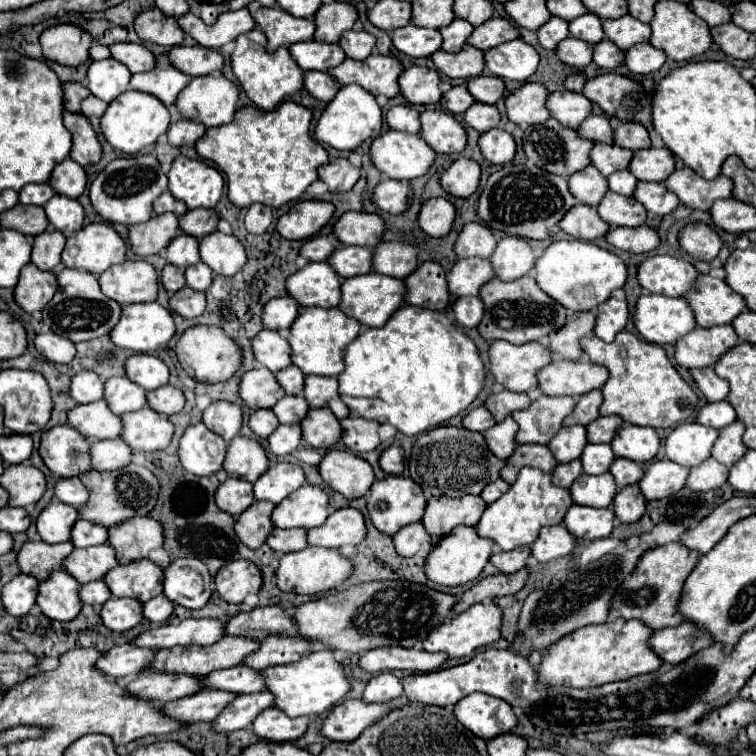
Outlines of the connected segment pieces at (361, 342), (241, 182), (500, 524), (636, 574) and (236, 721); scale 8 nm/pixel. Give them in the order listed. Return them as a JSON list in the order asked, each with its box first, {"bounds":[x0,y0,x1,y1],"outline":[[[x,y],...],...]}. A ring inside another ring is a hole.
[{"bounds":[339,305,485,435],"outline":[[[403,305],[379,329],[363,329],[359,337],[343,351],[345,369],[339,375],[339,395],[349,411],[357,417],[389,423],[405,435],[419,435],[427,429],[465,411],[479,395],[485,371],[475,343],[457,329],[445,313]]]},{"bounds":[195,101,329,209],"outline":[[[283,101],[273,111],[239,109],[231,123],[207,129],[195,143],[195,151],[227,175],[227,195],[235,207],[263,203],[279,209],[297,201],[317,181],[317,167],[329,163],[327,151],[311,137],[311,111],[293,101]]]},{"bounds":[475,467,573,551],"outline":[[[523,467],[517,481],[511,485],[511,489],[503,497],[499,497],[495,503],[487,505],[487,509],[481,517],[481,521],[475,525],[475,529],[477,529],[479,537],[491,539],[503,551],[511,551],[515,547],[531,545],[537,539],[541,527],[559,525],[571,503],[573,501],[571,501],[569,489],[553,485],[551,475],[547,475],[539,469],[533,469],[533,467]]]},{"bounds":[611,541,699,629],"outline":[[[673,541],[661,547],[647,551],[641,559],[637,569],[633,571],[631,579],[625,581],[613,597],[611,611],[617,611],[625,619],[639,619],[651,629],[665,629],[683,623],[683,615],[677,611],[677,605],[683,597],[683,585],[693,567],[699,561],[699,551],[687,549],[681,541]]]},{"bounds":[215,691,275,733],"outline":[[[259,691],[251,695],[241,695],[233,703],[229,703],[223,713],[215,719],[215,729],[229,733],[235,729],[251,727],[251,721],[255,721],[257,713],[263,709],[275,707],[275,701],[271,701],[271,693]]]}]

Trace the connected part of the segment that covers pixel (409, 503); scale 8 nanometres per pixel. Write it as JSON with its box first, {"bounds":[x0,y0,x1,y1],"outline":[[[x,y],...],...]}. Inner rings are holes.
{"bounds":[367,475,423,535],"outline":[[[391,475],[375,481],[367,495],[367,511],[371,523],[387,535],[395,535],[403,525],[423,517],[423,489],[409,477]]]}

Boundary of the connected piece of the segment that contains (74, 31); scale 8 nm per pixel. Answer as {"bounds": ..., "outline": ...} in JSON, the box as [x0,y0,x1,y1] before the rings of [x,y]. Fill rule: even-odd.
{"bounds":[39,25,91,67],"outline":[[[55,25],[41,33],[39,43],[49,61],[77,67],[89,59],[91,35],[75,25]]]}

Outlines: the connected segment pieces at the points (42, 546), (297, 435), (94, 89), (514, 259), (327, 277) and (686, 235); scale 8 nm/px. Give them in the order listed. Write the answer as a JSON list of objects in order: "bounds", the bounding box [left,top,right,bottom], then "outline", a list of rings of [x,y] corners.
[{"bounds":[17,541,73,581],"outline":[[[27,541],[17,553],[17,565],[21,573],[33,575],[39,581],[43,581],[49,577],[53,569],[61,567],[61,561],[71,551],[73,551],[73,545],[69,541],[57,543],[57,545],[49,545],[45,541]]]},{"bounds":[269,425,301,455],"outline":[[[279,425],[269,435],[269,451],[273,455],[289,455],[293,449],[301,445],[301,427],[295,425]]]},{"bounds":[87,57,129,103],"outline":[[[111,57],[103,61],[91,61],[87,69],[87,89],[105,103],[111,103],[117,95],[127,91],[129,79],[129,69]]]},{"bounds":[489,235,535,281],"outline":[[[511,235],[503,237],[497,243],[497,249],[489,259],[491,267],[495,269],[495,277],[501,281],[515,281],[527,275],[535,263],[529,243],[521,237],[511,237]]]},{"bounds":[287,263,341,309],"outline":[[[307,263],[287,277],[287,295],[293,297],[301,309],[331,309],[341,301],[341,279],[327,263]]]},{"bounds":[679,223,721,261],"outline":[[[689,223],[679,237],[681,249],[695,261],[713,261],[721,249],[719,235],[705,223]]]}]

